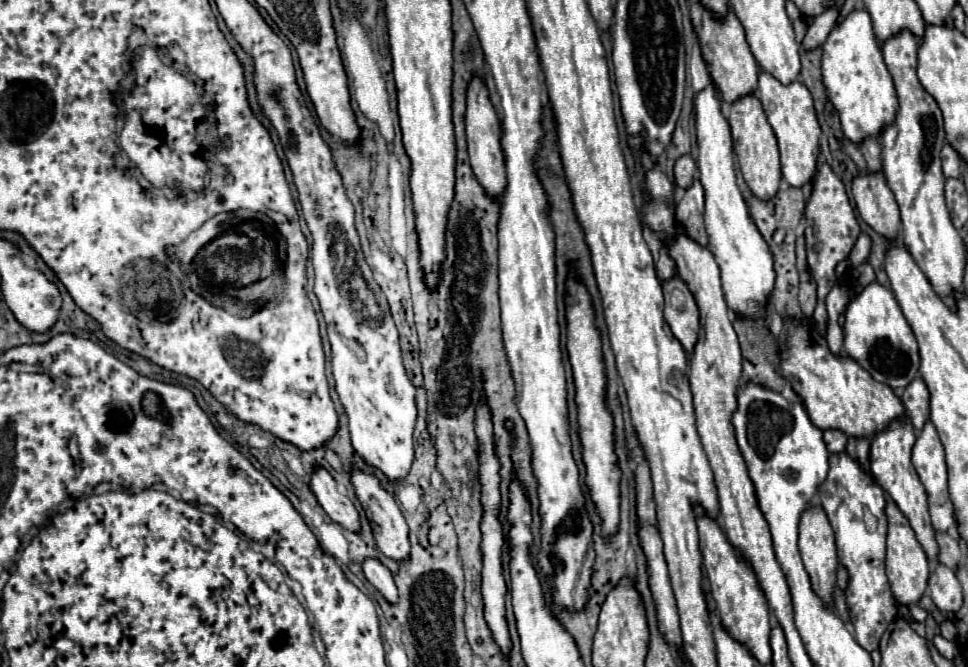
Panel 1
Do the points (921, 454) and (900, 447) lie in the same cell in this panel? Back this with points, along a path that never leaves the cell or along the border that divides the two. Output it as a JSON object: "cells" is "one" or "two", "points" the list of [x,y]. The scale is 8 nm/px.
{"cells":"two","points":[[917,433],[917,439],[911,452],[911,460],[926,490],[931,524],[935,532]]}

